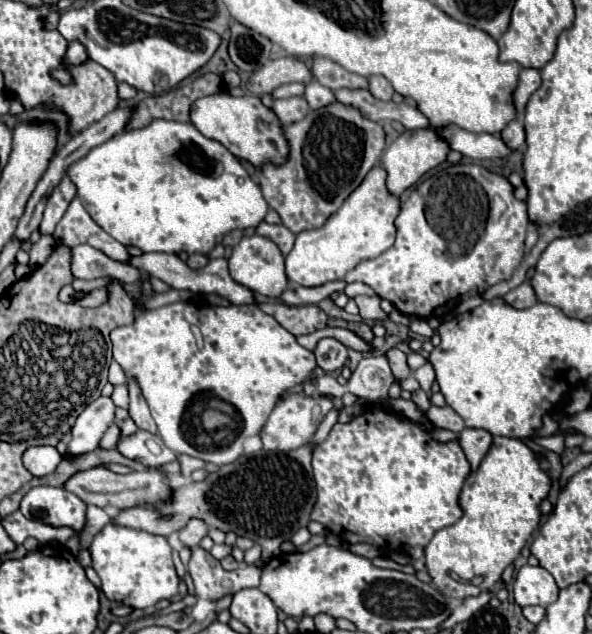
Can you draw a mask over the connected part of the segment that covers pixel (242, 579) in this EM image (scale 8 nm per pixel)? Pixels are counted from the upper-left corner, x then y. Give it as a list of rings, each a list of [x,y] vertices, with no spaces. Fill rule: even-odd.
[[[201,546],[191,548],[191,560],[187,564],[187,570],[195,582],[197,598],[211,600],[219,600],[225,594],[235,594],[241,588],[255,588],[259,586],[261,578],[261,562],[239,566],[233,572],[225,572],[219,560]]]

